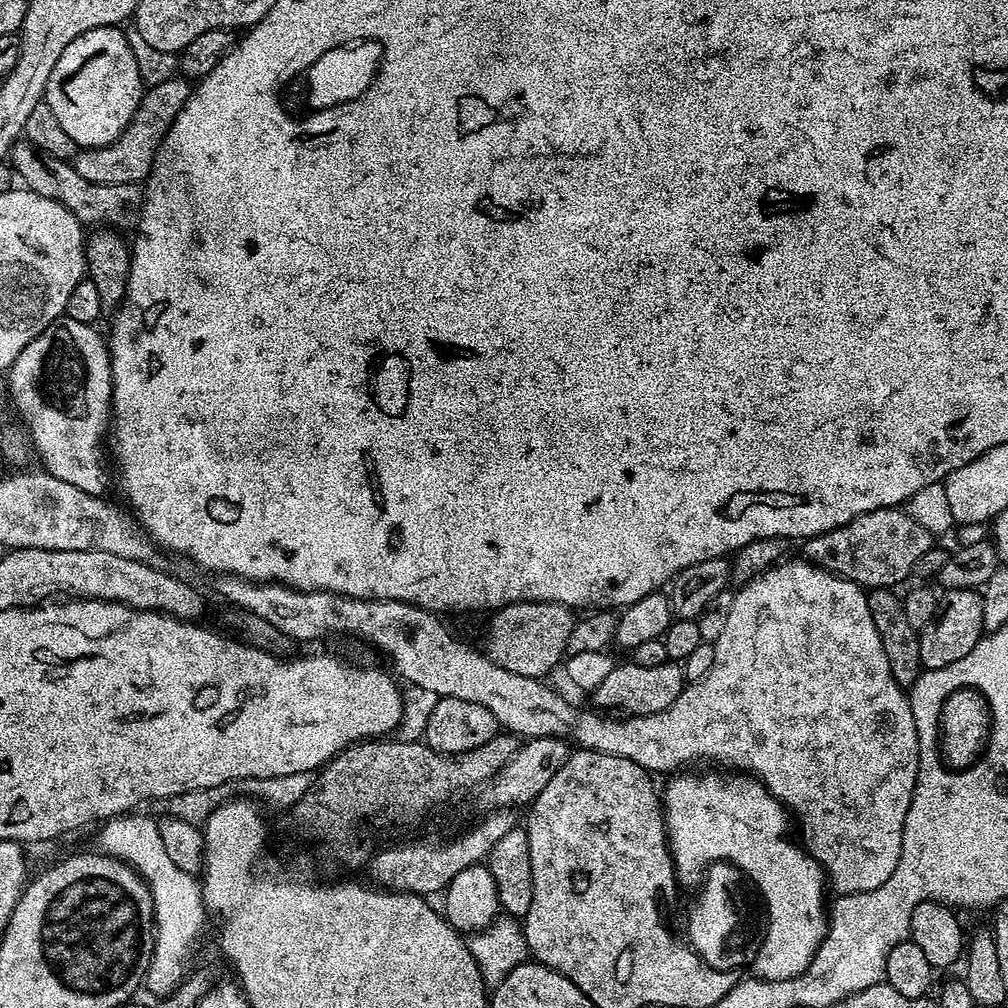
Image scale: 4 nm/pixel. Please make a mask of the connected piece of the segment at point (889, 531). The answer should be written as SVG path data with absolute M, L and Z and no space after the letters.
M879 508L870 510L858 518L854 518L849 524L843 524L841 528L835 528L829 532L823 532L821 536L809 536L803 541L803 559L810 564L816 564L828 572L853 580L865 590L874 588L892 588L900 584L904 579L909 579L914 570L914 562L918 562L921 554L934 547L933 533L926 530L926 526L918 526L914 518L910 518L907 511L900 508Z

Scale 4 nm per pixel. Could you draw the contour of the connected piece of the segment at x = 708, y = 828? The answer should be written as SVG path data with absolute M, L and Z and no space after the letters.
M688 774L673 775L668 789L662 792L669 841L677 849L687 844L700 847L705 861L733 864L754 888L756 883L755 891L766 913L766 927L754 961L755 975L761 980L801 976L828 932L824 869L799 843L788 841L789 813L768 793L765 784L747 774L684 775Z

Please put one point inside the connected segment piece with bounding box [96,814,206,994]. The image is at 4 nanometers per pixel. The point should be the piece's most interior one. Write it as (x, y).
(178, 908)

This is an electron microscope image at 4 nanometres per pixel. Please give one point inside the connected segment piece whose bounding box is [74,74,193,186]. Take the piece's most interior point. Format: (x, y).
(129, 159)

